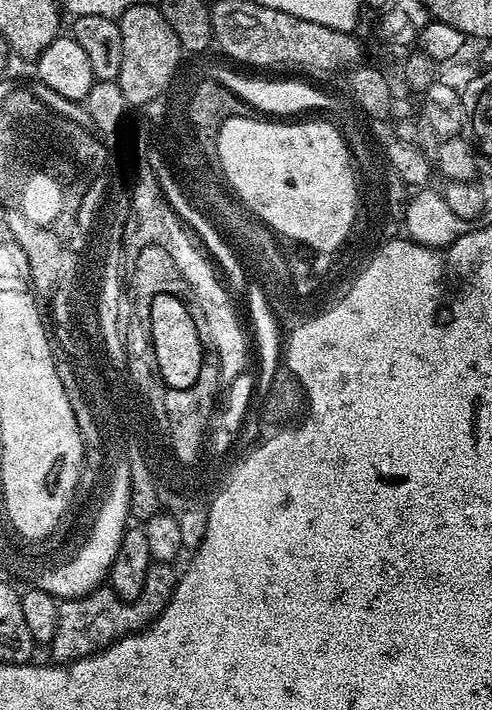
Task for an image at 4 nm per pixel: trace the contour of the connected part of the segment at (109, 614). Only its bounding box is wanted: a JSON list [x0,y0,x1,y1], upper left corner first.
[50,562,178,664]

